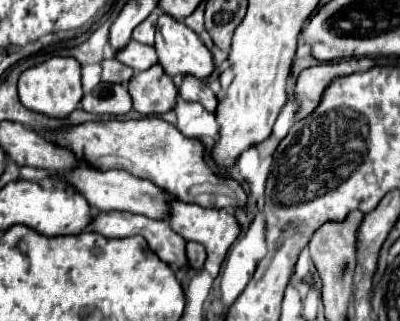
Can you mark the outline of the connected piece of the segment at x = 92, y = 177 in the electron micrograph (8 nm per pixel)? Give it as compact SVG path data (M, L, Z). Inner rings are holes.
M79 167L73 173L65 175L65 179L77 189L81 191L87 201L93 205L93 209L99 211L127 211L127 213L135 213L135 215L145 215L149 219L159 219L165 221L169 215L169 201L173 199L167 191L163 191L161 187L157 187L155 183L147 181L147 179L139 179L133 177L131 173L125 171L99 171L93 167Z

